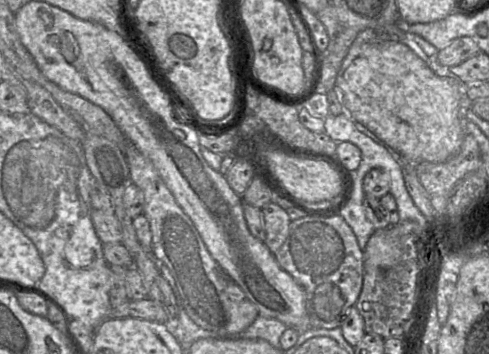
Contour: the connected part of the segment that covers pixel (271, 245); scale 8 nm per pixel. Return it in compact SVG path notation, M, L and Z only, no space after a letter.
M273 202L266 204L261 211L266 230L264 243L275 254L288 236L291 219L286 210Z

